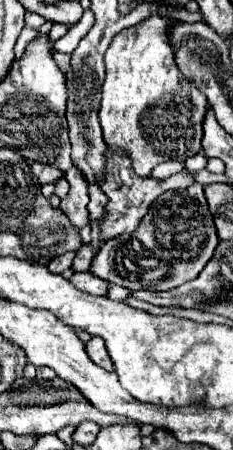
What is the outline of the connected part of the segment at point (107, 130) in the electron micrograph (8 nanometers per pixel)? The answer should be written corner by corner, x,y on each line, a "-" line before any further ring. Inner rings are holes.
152,16
118,36
114,36
110,48
106,50
106,80
102,86
102,106
100,124
104,130
104,142
110,150
122,150
132,160
132,168
138,176
150,176
152,168
166,160
186,160
202,150
202,120
206,114
206,96
198,92
174,64
174,50
166,44
166,26
174,22
170,18

